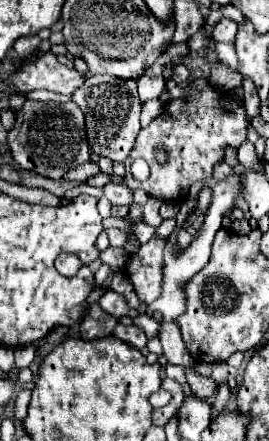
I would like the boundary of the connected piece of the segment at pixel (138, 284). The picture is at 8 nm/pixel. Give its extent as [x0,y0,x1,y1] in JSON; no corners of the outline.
[126,236,166,304]

